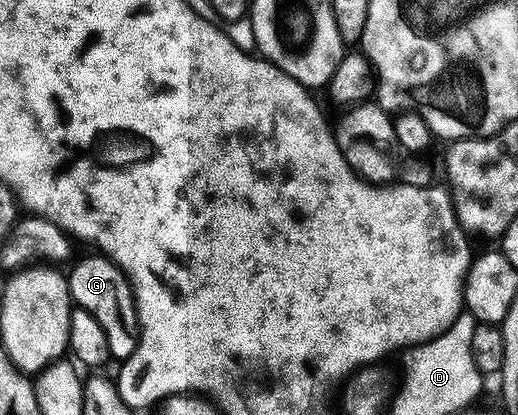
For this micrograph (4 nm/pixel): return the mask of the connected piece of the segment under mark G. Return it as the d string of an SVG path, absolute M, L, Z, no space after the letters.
M106 256L83 258L71 274L66 275L67 287L71 289L71 301L80 310L89 312L109 340L111 358L122 360L135 351L137 341L137 315L135 313L135 296L131 293L131 284L122 270Z

